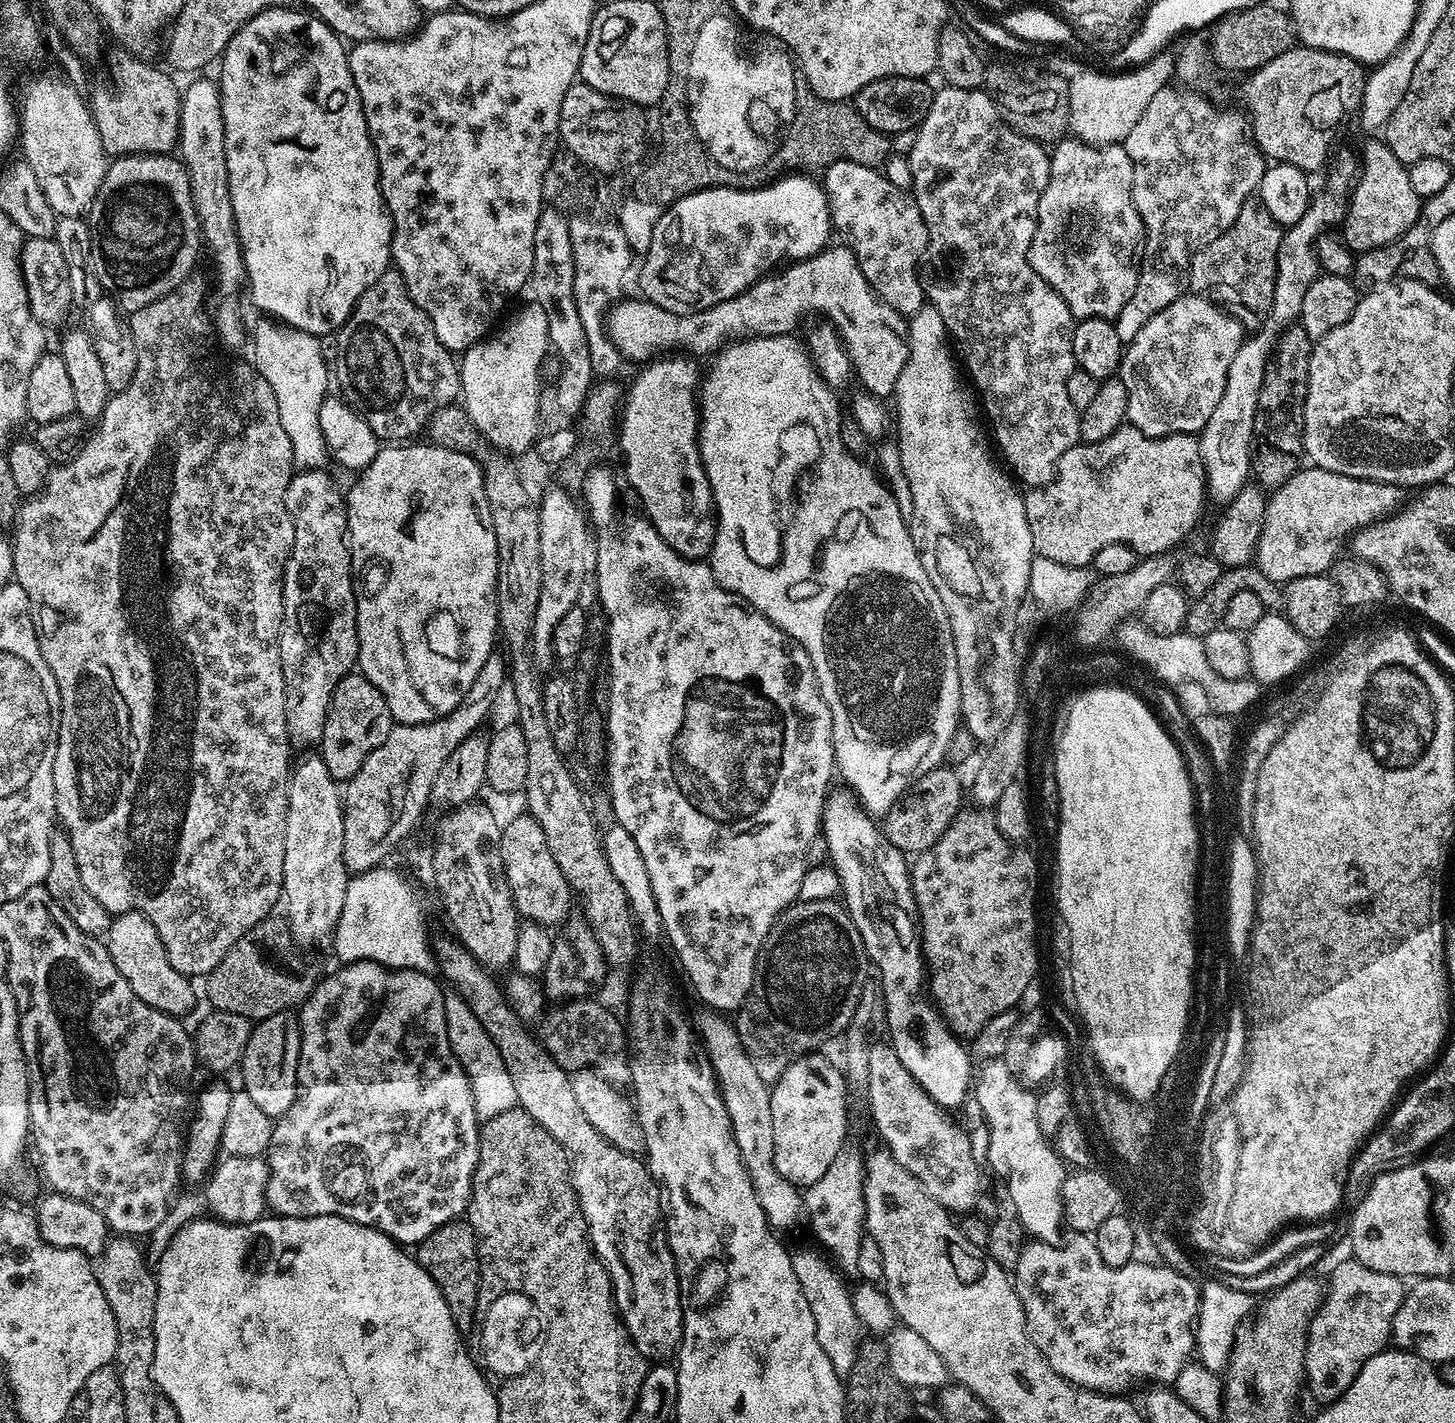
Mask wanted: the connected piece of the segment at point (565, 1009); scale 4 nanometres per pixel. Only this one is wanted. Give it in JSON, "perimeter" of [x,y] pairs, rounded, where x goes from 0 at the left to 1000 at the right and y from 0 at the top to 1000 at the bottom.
{"perimeter":[[[402,701],[392,703],[380,708],[382,709],[379,712],[377,710],[373,717],[373,733],[384,749],[392,755],[406,751],[424,763],[431,762],[434,760],[434,748],[430,722],[416,706],[412,706],[410,701]]]}

